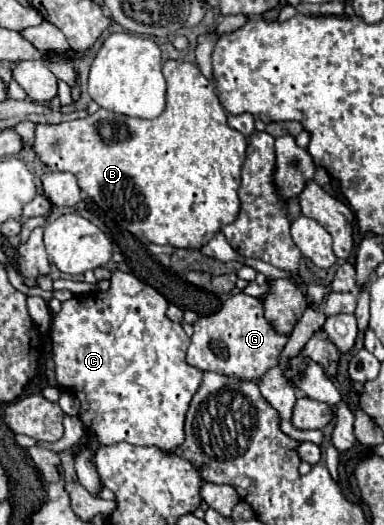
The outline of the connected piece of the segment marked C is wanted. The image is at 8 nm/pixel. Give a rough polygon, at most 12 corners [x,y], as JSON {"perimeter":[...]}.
{"perimeter":[[133,273],[53,319],[101,445],[173,451],[203,373]]}

